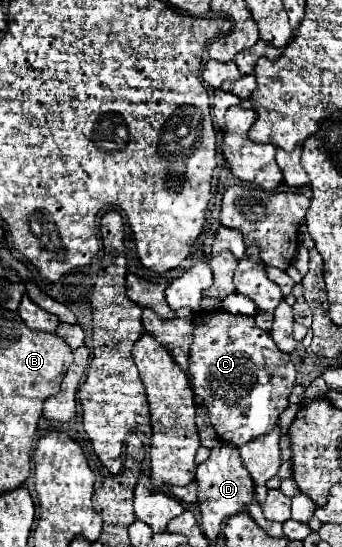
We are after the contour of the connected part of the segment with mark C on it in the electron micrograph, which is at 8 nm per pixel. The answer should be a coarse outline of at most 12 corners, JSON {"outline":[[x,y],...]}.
{"outline":[[196,312],[194,404],[238,448],[296,386],[252,316]]}

